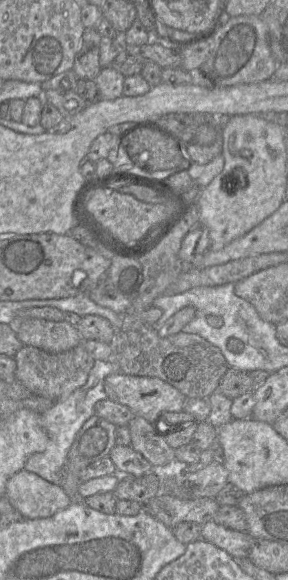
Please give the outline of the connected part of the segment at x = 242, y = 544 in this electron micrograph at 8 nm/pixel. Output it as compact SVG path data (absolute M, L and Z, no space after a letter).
M209 521L202 525L201 538L225 550L233 558L246 558L253 537L248 532L232 530Z

